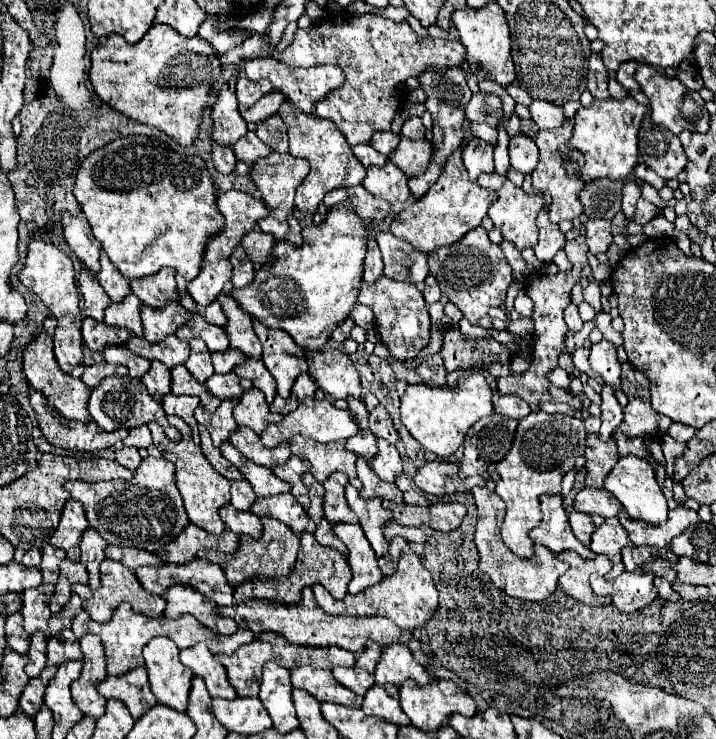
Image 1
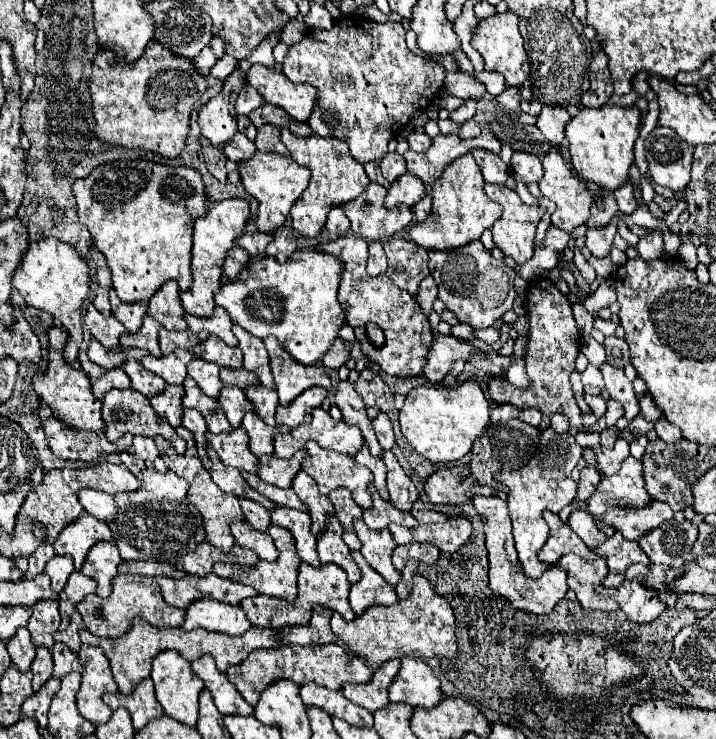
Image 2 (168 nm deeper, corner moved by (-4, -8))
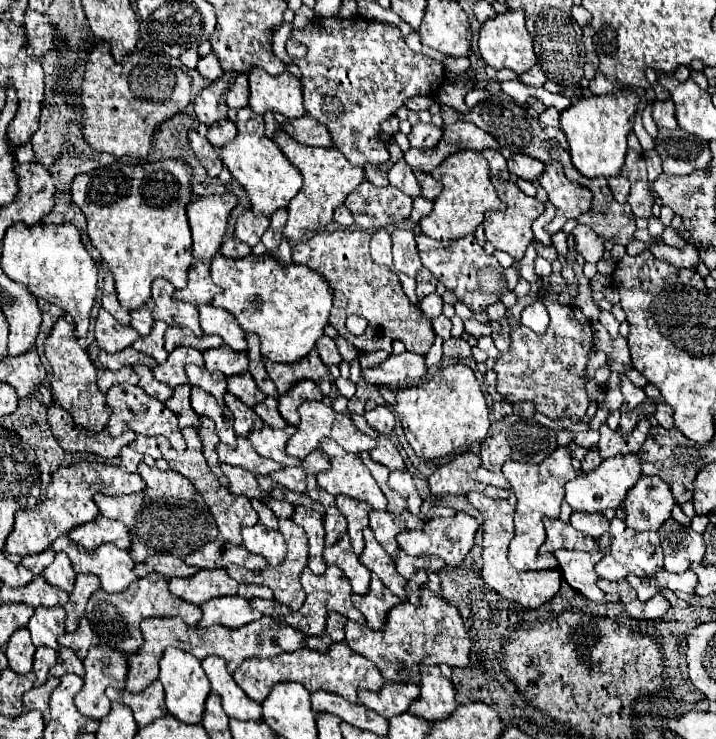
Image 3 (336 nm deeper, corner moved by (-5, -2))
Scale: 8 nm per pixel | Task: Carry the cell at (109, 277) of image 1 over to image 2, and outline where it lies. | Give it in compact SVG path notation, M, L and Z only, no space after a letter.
M111 290L111 306L113 306L113 314L117 316L117 320L129 330L129 332L137 332L137 328L141 328L143 316L147 314L147 302L137 302L137 304L125 304L123 300L117 298L117 294Z

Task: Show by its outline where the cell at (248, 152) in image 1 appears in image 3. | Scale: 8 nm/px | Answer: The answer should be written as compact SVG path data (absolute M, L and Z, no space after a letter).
M220 120L214 126L208 128L208 140L214 148L222 148L226 144L230 144L236 138L236 126L230 120Z

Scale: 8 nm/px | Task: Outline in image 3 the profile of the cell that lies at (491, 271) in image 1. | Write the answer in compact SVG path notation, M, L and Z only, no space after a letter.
M424 234L416 236L418 242L418 252L420 252L420 260L422 264L458 298L458 302L466 304L472 312L486 312L486 308L494 302L500 302L502 292L506 290L506 286L492 286L492 290L482 288L482 280L480 280L480 270L482 268L496 268L500 270L500 278L502 278L502 266L496 260L496 256L490 256L484 252L484 248L478 244L478 240L474 236L466 236L454 242L438 242L434 238L426 238Z

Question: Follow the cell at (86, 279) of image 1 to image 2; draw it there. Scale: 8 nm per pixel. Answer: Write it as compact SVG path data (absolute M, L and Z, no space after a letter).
M93 304L87 306L87 314L85 314L85 324L91 332L91 336L101 342L105 348L117 348L119 346L119 338L123 334L127 334L125 326L115 318L105 318Z

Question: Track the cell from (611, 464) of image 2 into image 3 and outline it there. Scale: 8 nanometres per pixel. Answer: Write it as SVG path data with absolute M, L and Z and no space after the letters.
M558 446L550 456L546 456L546 460L542 460L540 464L526 464L522 466L522 462L506 462L506 466L502 466L502 474L504 478L510 482L512 492L516 494L516 512L514 512L514 524L516 524L516 536L510 542L510 552L508 558L512 562L512 566L516 570L528 572L528 570L548 570L548 568L558 568L558 562L553 553L538 554L540 544L546 538L544 532L544 524L542 524L542 516L548 518L558 518L562 500L564 500L564 484L576 478L576 472L572 468L572 456L570 456L570 448L568 446Z

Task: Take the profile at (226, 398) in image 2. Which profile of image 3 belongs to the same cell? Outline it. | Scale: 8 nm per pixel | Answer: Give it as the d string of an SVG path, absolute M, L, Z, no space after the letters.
M226 392L224 402L234 414L234 432L236 432L236 436L248 436L250 430L254 430L256 426L258 428L264 426L264 422L258 418L258 414L250 406L246 406L238 396Z

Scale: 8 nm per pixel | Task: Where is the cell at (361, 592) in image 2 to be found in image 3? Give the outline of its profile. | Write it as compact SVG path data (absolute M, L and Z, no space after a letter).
M372 578L370 590L366 594L352 594L352 602L364 614L366 624L372 630L380 630L384 624L386 612L392 606L400 604L402 600L396 594L390 594L390 590L386 590L386 586L382 586L382 582L378 582L378 578Z

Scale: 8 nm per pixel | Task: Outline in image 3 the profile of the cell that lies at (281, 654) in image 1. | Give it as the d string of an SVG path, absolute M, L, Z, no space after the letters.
M344 642L332 644L326 652L306 648L306 650L294 650L294 654L278 654L278 658L250 658L250 662L242 662L242 666L234 672L234 680L256 702L262 702L276 682L290 682L290 680L300 682L310 692L328 690L340 694L350 702L356 702L358 688L380 690L384 684L380 670L362 654L350 650L350 646Z

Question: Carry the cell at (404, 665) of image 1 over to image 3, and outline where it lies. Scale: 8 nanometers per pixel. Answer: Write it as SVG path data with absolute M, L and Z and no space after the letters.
M422 664L422 666L418 666L418 670L420 670L420 696L410 704L408 712L414 714L414 716L422 716L424 720L442 720L442 718L448 718L454 712L454 708L456 708L456 700L454 700L456 690L454 690L452 682L442 676L442 672L440 672L438 666L426 666L426 664Z

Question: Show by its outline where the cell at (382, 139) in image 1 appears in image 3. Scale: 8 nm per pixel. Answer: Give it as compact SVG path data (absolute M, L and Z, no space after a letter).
M400 158L398 162L394 162L394 166L388 170L388 180L392 186L400 188L402 192L410 194L412 198L420 196L420 186L416 176L412 174L412 168L406 164L404 158Z

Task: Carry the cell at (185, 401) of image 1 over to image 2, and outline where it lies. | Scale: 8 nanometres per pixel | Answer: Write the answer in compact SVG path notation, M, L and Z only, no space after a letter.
M187 408L187 410L183 412L183 426L189 428L189 430L195 434L199 458L201 458L203 466L205 466L207 470L211 470L211 460L209 460L209 456L207 456L207 438L205 438L205 434L207 434L207 424L205 424L201 412Z

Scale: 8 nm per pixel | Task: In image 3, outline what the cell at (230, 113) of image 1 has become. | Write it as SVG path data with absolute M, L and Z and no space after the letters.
M226 72L222 78L218 78L220 82L214 82L212 86L204 88L194 98L194 112L202 124L212 126L214 122L220 122L226 118L228 106L224 102L224 82L222 80L234 80L236 74L238 72Z

